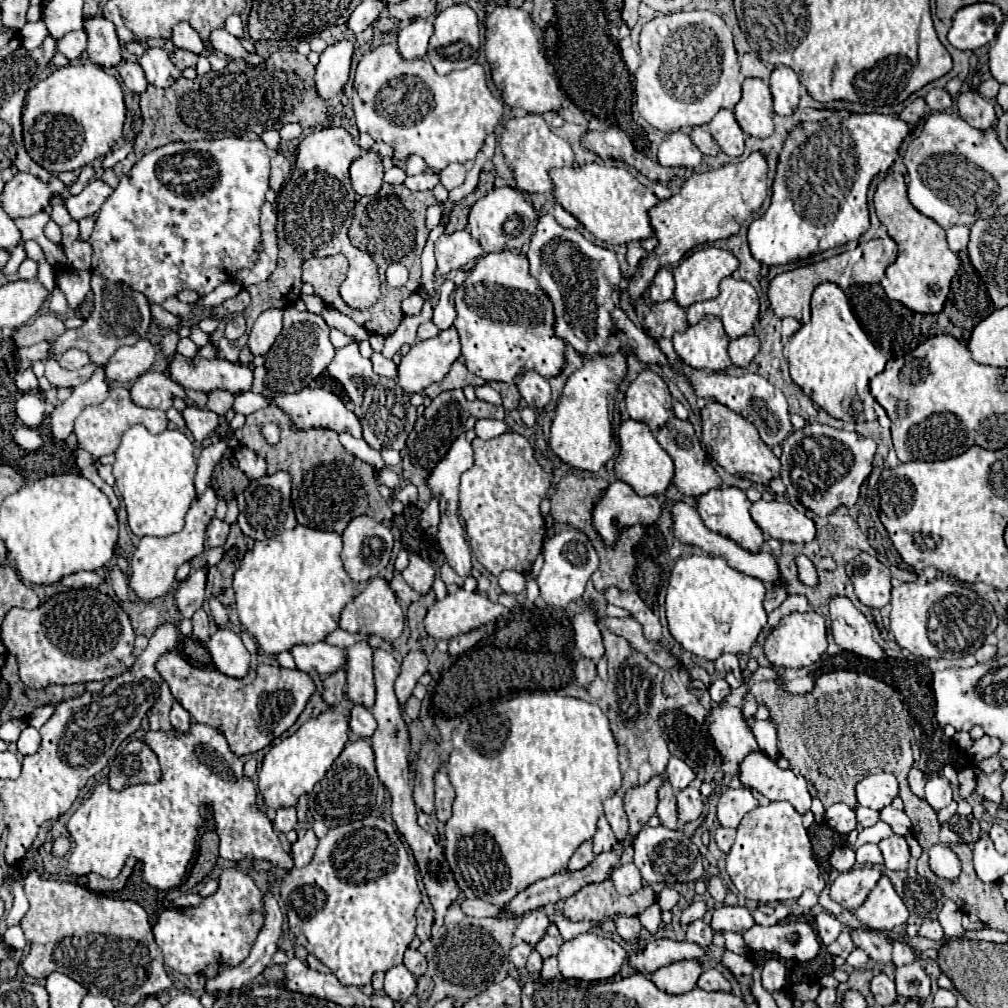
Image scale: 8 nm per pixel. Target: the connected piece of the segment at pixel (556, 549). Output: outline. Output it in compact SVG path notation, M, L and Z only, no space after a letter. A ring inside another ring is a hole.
M565 528L559 534L555 534L553 538L547 538L545 564L537 576L541 600L551 608L567 608L571 602L575 602L583 596L585 584L591 578L591 574L597 570L597 566L599 566L597 552L583 532L579 532L575 528Z

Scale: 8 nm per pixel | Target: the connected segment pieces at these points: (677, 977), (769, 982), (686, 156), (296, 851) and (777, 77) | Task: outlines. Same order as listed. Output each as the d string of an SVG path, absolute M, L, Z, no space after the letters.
M681 960L653 972L651 980L659 990L667 994L685 994L697 986L697 978L701 976L701 972L703 968L699 962Z
M769 960L763 964L763 974L761 974L761 982L763 988L767 992L775 992L782 990L786 986L785 966L779 960Z
M681 130L671 132L663 140L657 156L661 166L683 166L683 168L697 168L703 158L699 148L689 140L689 134Z
M307 830L293 846L291 846L291 852L293 852L293 860L295 860L295 868L303 868L309 864L309 860L313 858L313 852L317 848L319 840L317 836L313 834L313 830Z
M777 66L771 72L771 94L773 94L773 110L779 116L789 116L795 112L799 102L799 78L787 66Z

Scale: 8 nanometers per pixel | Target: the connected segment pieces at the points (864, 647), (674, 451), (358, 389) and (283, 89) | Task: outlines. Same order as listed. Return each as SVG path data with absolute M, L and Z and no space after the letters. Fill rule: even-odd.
M847 596L829 598L829 616L831 616L831 634L847 652L853 652L863 658L883 660L885 654L873 640L871 624L867 618L851 604Z
M671 416L669 422L657 430L655 436L657 436L657 442L663 446L663 450L671 456L671 460L675 464L673 484L677 486L677 490L681 494L697 498L697 496L709 492L711 488L719 488L721 486L721 478L713 470L711 462L705 458L705 450L701 448L701 442L695 436L695 430L693 430L693 426L691 426L689 420L679 420L679 418Z
M347 344L345 348L339 348L327 366L327 374L343 384L345 392L349 394L351 402L355 404L353 412L359 418L359 422L363 426L363 438L371 448L401 450L405 446L405 440L407 440L409 432L413 430L413 424L417 418L415 406L409 402L411 396L407 392L401 392L401 388L397 388L395 380L375 374L371 368L371 360L367 360L359 354L357 344Z
M279 50L259 66L249 66L245 60L231 60L223 72L209 72L195 80L179 78L165 90L149 86L139 98L143 126L135 138L133 154L121 160L115 168L107 168L101 180L115 188L119 178L143 154L175 140L211 140L243 136L247 132L263 134L265 130L279 130L287 122L299 122L303 128L319 126L327 118L327 104L317 96L313 76L315 68L307 56Z

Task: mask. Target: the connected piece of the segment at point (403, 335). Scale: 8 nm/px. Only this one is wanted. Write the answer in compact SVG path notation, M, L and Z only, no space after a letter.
M419 286L417 292L419 292L419 294L423 296L423 300L425 300L423 312L417 314L417 316L405 316L403 322L399 324L399 328L397 328L391 336L385 338L385 348L383 348L383 356L385 356L385 358L393 358L393 354L399 352L399 348L401 348L403 344L413 344L413 342L417 342L417 328L419 328L419 324L431 320L431 306L427 304L427 302L429 302L429 294L425 292L423 286Z

